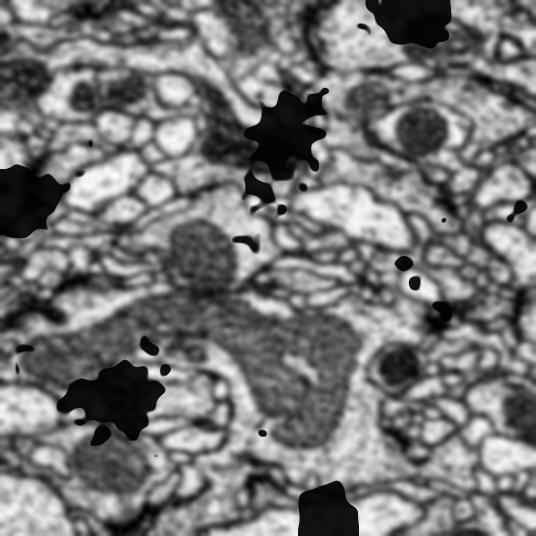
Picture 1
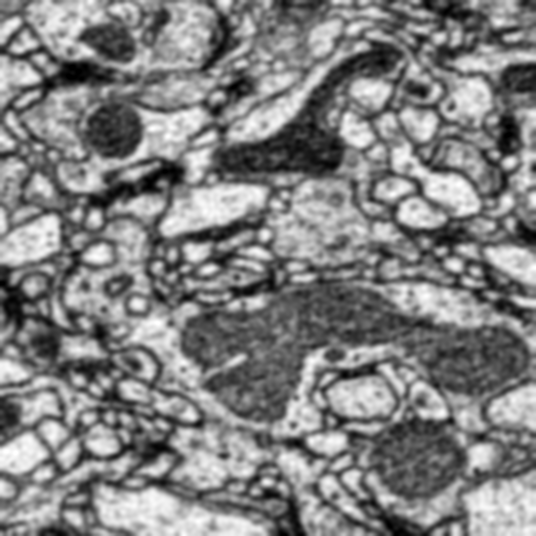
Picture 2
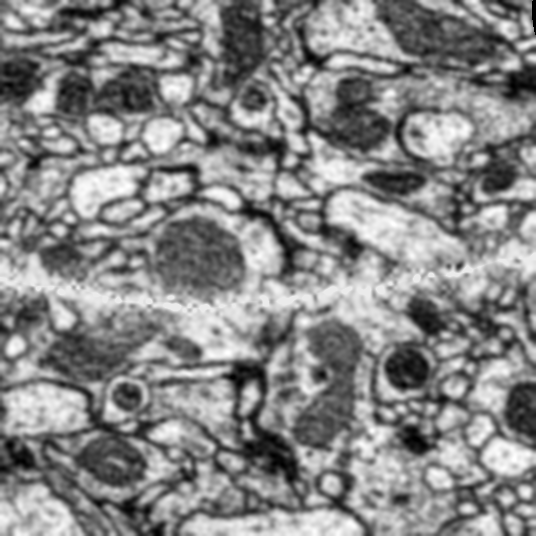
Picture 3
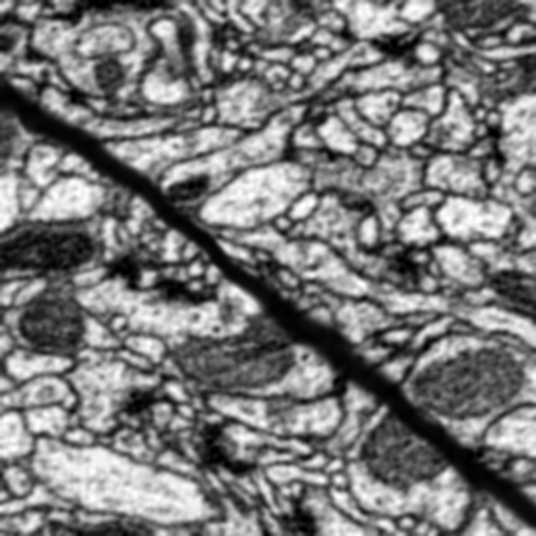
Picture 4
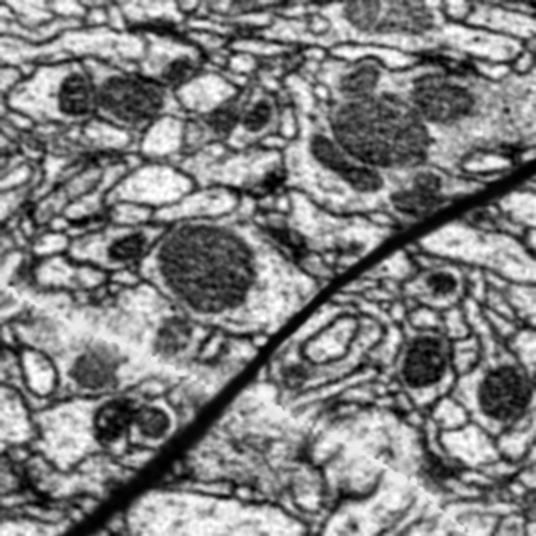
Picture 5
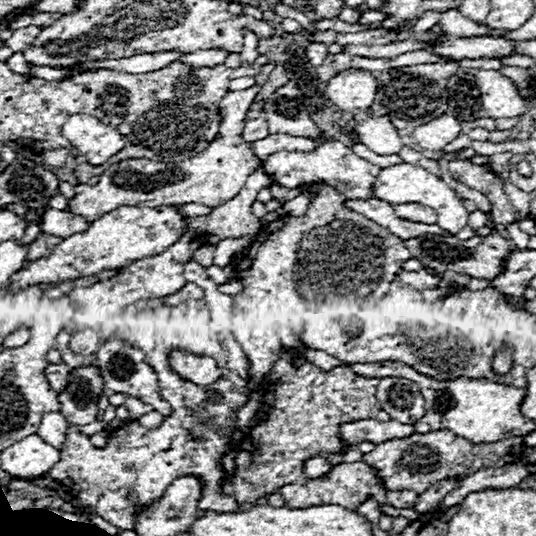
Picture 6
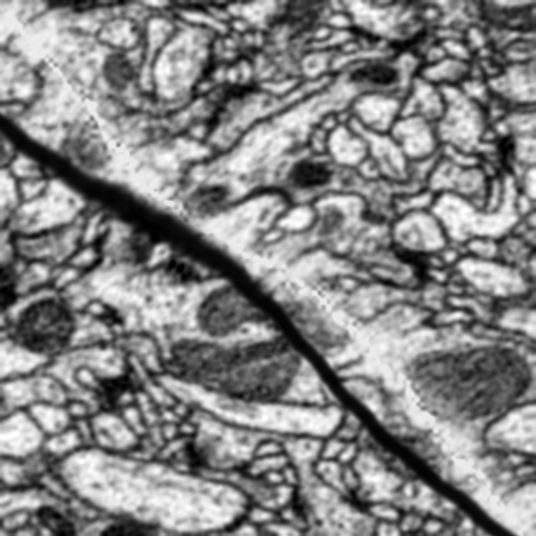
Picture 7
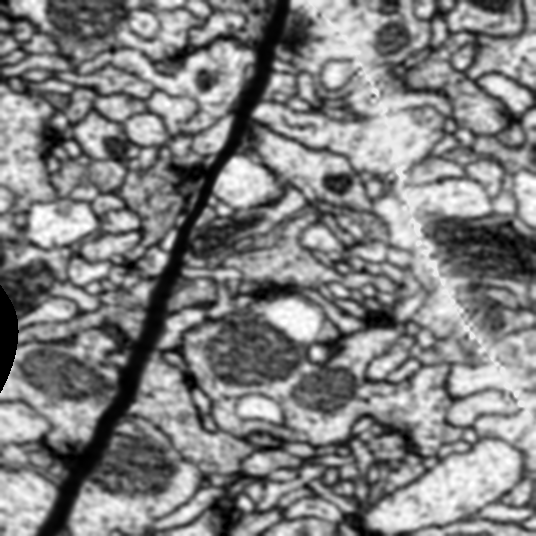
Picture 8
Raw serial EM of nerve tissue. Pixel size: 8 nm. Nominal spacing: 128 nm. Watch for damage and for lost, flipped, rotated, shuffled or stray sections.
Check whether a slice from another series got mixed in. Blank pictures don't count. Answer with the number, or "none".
none

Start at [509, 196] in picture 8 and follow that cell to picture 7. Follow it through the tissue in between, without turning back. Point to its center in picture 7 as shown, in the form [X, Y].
[29, 188]

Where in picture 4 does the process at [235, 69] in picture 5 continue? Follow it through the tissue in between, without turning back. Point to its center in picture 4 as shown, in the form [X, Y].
[304, 64]

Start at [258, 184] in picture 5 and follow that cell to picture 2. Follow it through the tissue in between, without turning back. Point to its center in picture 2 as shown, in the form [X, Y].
[389, 190]

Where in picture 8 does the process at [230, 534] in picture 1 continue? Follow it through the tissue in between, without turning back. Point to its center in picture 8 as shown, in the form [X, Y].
[461, 485]

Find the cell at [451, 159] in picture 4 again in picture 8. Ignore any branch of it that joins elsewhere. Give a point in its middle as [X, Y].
[108, 176]

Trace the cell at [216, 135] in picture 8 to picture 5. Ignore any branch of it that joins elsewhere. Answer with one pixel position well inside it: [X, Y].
[165, 138]

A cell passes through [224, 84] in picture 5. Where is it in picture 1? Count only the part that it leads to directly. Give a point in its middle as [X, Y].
[173, 90]

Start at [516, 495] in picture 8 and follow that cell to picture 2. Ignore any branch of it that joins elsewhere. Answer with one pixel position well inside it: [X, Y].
[2, 488]

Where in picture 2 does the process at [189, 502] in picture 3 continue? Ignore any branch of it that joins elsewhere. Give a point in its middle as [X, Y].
[250, 365]

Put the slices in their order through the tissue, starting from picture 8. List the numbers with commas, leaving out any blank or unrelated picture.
8, 4, 7, 2, 1, 3, 6, 5

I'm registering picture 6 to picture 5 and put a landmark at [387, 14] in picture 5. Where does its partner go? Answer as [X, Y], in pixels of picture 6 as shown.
[157, 12]

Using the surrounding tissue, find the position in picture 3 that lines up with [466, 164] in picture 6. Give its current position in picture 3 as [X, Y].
[73, 163]

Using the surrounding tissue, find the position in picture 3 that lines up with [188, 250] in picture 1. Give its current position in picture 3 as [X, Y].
[181, 251]

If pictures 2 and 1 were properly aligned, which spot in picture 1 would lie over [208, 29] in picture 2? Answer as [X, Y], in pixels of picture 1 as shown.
[327, 29]

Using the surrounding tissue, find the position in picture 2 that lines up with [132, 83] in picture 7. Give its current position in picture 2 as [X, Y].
[139, 62]

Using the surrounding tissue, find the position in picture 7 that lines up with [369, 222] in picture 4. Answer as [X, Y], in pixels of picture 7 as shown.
[375, 226]

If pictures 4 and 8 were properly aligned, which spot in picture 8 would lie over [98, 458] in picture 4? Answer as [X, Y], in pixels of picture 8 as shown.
[443, 476]

